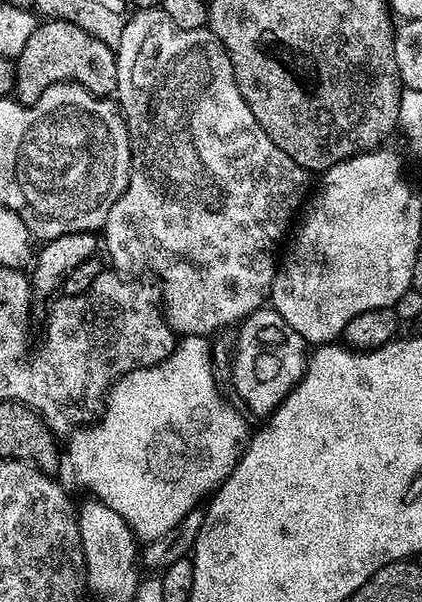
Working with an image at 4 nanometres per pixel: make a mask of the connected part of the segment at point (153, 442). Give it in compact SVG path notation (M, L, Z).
M186 336L180 341L163 361L129 369L125 378L117 377L104 419L89 430L78 431L68 450L66 446L66 458L72 461L77 480L125 518L140 540L160 540L165 537L163 534L171 535L191 510L197 509L227 480L250 441L247 420L220 395L212 367L212 346L208 343L211 341L204 336Z

